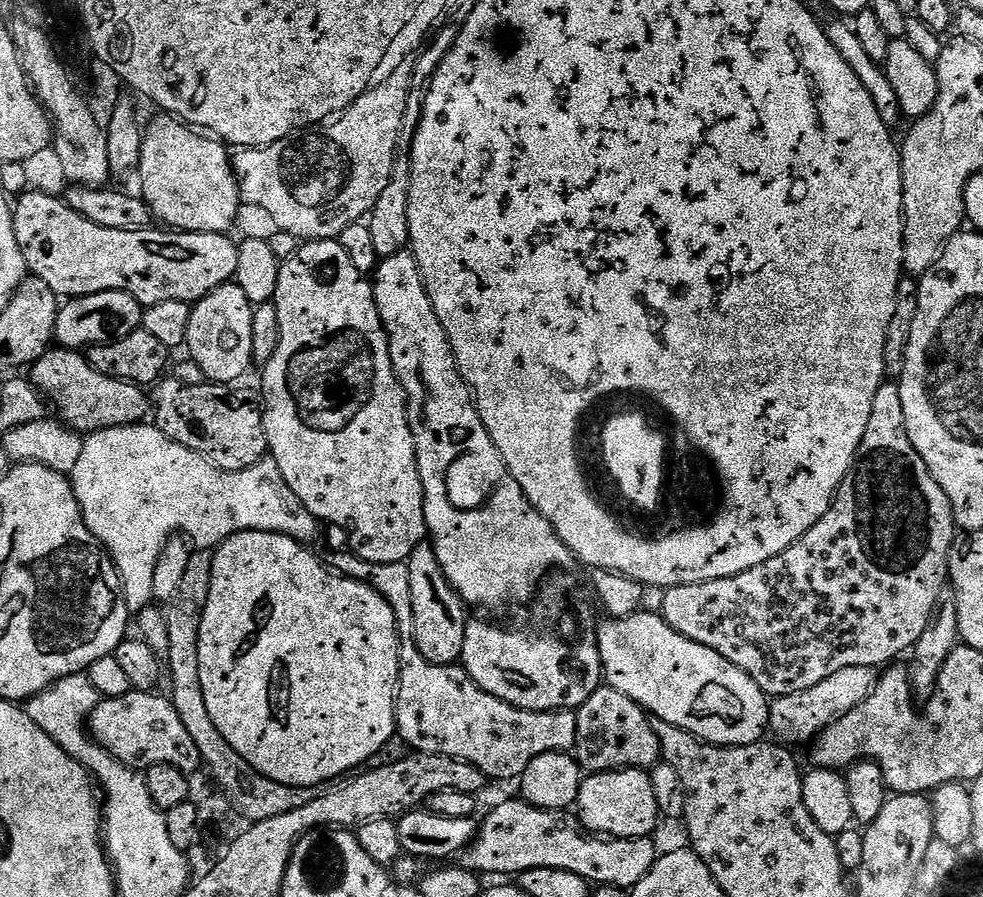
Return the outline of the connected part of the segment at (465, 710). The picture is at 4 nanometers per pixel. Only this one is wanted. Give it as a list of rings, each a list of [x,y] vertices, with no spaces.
[[[351,550],[336,552],[330,564],[339,575],[370,584],[394,610],[400,631],[400,683],[396,685],[396,730],[420,754],[449,756],[478,766],[489,781],[523,776],[534,758],[547,752],[571,753],[576,747],[576,712],[531,712],[486,694],[459,664],[431,664],[418,654],[412,633],[410,570],[407,563],[366,562]]]

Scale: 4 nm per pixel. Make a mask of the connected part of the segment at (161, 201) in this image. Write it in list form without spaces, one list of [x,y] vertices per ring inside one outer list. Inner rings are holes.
[[[167,114],[157,115],[152,125],[143,129],[144,141],[140,155],[139,195],[146,201],[153,217],[160,220],[161,225],[181,232],[223,232],[236,220],[242,209],[240,199],[240,183],[236,180],[236,171],[232,168],[232,156],[229,149],[221,141],[205,134]]]

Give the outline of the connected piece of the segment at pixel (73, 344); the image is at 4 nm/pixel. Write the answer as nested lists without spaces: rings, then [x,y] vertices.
[[[99,292],[89,296],[77,296],[69,299],[56,315],[55,343],[59,347],[71,348],[73,350],[84,350],[89,346],[113,344],[130,334],[141,331],[144,323],[144,310],[145,305],[139,304],[128,292]]]

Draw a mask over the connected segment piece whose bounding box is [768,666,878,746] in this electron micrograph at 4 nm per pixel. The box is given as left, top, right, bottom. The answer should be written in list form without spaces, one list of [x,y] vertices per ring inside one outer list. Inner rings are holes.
[[[850,666],[846,670],[838,670],[838,674],[830,674],[830,678],[818,682],[818,686],[810,686],[810,690],[798,690],[798,694],[775,697],[768,705],[768,727],[771,735],[776,735],[775,739],[784,746],[807,745],[822,730],[838,722],[838,718],[850,714],[850,710],[866,702],[877,679],[878,672],[875,668]]]

